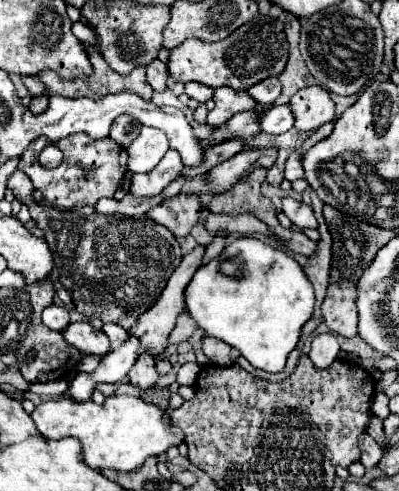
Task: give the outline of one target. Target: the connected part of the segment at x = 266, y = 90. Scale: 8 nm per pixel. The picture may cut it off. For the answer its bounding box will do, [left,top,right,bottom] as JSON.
[246,77,280,105]

